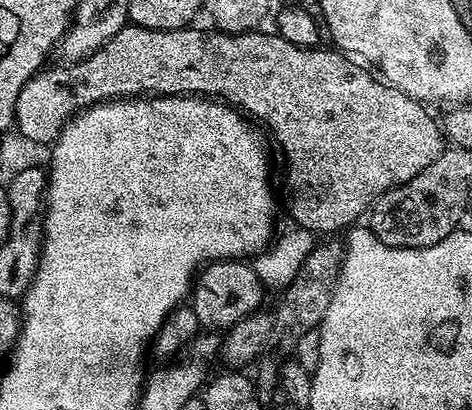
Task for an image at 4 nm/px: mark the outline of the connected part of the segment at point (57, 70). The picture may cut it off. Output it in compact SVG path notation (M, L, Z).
M129 25L114 33L89 59L64 65L68 67L49 66L37 71L33 79L26 81L22 93L18 93L17 130L36 143L48 145L60 136L60 130L73 115L110 99L195 95L223 101L263 124L271 142L280 146L284 171L288 174L288 211L297 228L313 233L351 228L369 214L380 191L415 174L440 151L437 120L428 112L431 110L397 87L391 87L347 54L336 49L323 51L320 45L299 47L280 34L267 35L264 29L247 31L244 35L207 30L199 31L192 25L176 31L155 31Z

